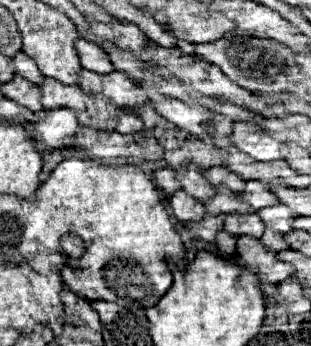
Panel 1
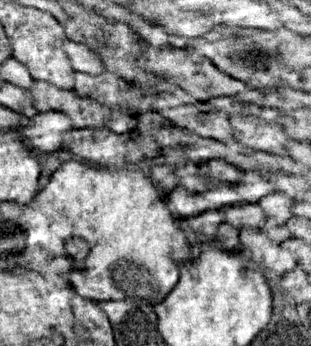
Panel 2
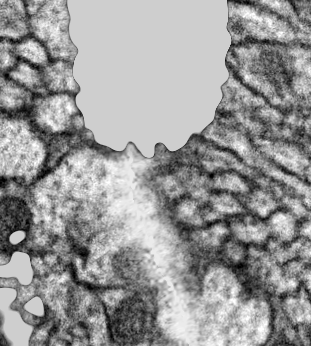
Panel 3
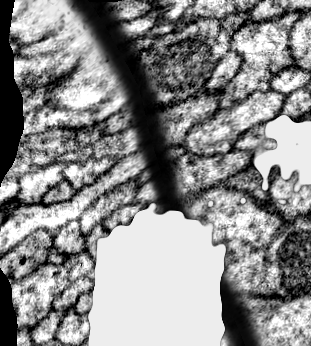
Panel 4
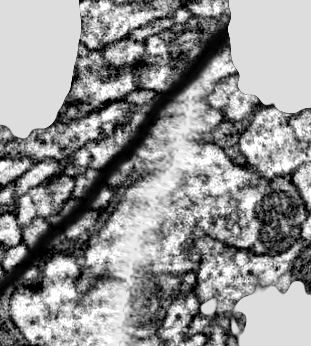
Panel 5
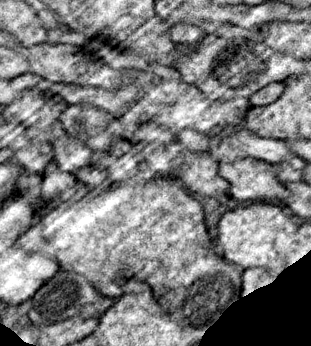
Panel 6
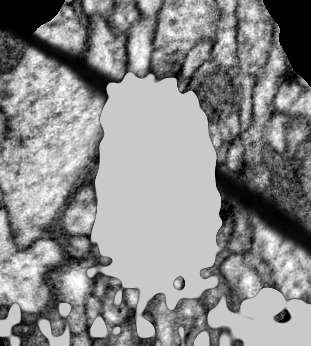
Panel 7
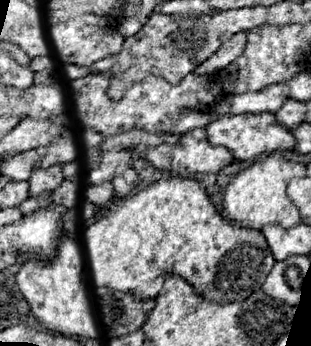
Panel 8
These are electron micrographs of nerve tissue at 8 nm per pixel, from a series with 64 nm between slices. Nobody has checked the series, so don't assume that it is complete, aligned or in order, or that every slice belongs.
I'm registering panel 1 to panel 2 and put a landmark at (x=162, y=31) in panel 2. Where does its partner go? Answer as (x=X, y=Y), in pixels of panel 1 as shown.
(x=172, y=35)

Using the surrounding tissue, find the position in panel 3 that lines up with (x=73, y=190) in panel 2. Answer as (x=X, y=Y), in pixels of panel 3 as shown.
(x=82, y=174)

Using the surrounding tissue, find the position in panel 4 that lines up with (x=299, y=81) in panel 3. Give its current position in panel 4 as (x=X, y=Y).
(x=86, y=88)

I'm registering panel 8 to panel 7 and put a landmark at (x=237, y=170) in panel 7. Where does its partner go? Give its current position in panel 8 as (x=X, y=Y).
(x=117, y=24)

